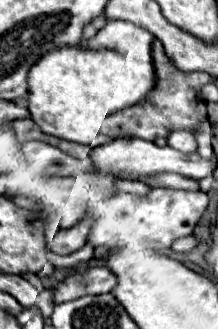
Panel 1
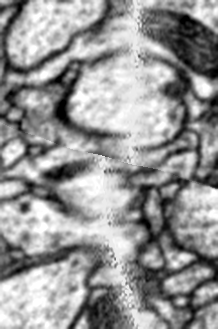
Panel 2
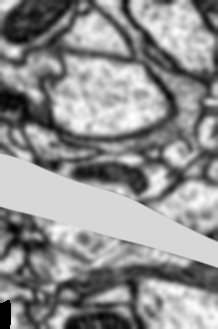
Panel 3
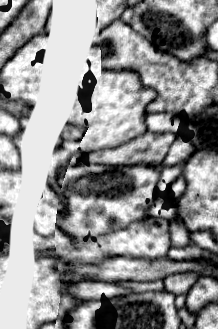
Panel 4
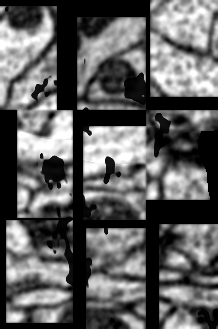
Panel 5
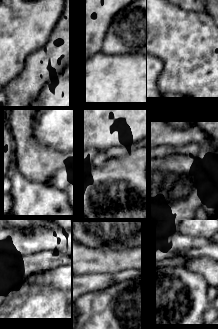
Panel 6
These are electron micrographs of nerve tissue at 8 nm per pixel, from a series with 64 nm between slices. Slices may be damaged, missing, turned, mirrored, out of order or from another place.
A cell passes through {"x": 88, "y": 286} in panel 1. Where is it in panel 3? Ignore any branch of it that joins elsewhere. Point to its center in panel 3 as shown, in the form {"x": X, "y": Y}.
{"x": 117, "y": 294}

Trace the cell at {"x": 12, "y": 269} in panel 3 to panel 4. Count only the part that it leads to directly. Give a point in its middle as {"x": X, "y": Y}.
{"x": 178, "y": 237}

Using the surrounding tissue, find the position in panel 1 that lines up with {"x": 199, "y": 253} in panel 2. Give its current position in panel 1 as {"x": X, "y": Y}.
{"x": 10, "y": 268}

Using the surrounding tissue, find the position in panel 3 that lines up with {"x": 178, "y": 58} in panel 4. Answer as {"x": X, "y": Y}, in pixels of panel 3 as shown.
{"x": 26, "y": 46}

